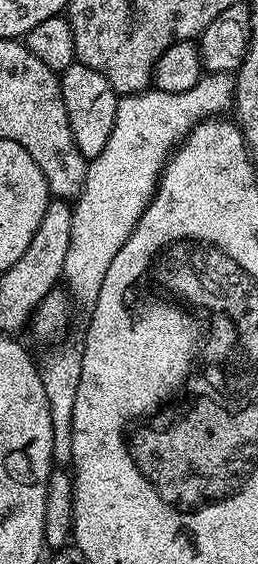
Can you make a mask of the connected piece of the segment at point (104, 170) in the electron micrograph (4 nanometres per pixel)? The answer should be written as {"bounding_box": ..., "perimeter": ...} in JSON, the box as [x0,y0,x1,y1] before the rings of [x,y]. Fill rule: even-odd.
{"bounding_box":[63,73,233,312],"perimeter":[[[206,73],[188,92],[163,92],[156,88],[142,90],[140,94],[122,94],[115,108],[115,128],[107,140],[103,152],[89,162],[85,183],[81,193],[72,203],[71,244],[67,247],[67,260],[63,260],[63,286],[70,298],[85,312],[92,311],[95,300],[99,300],[99,288],[111,268],[111,260],[119,256],[119,248],[127,244],[131,232],[139,224],[143,212],[149,206],[157,183],[161,181],[161,171],[169,161],[170,154],[185,141],[186,136],[206,118],[224,115],[233,109],[233,78],[228,74]]]}

